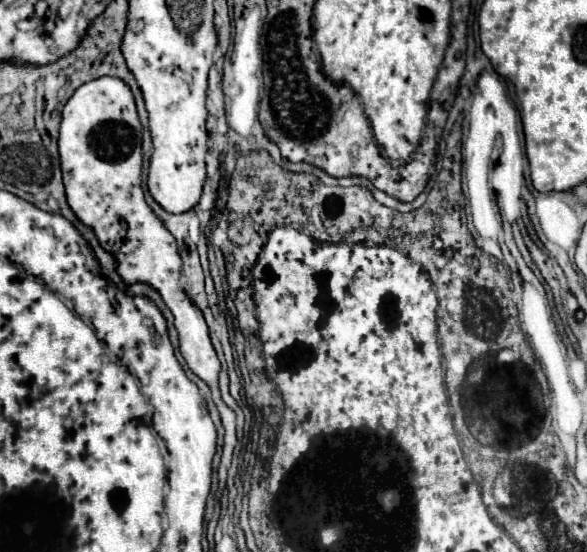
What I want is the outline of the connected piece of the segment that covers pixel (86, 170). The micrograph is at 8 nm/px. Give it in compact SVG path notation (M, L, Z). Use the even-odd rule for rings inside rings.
M97 78L75 90L63 110L59 130L59 156L61 172L67 192L67 202L75 216L93 228L101 246L117 258L117 272L131 282L147 282L159 290L165 304L175 316L179 332L179 350L187 366L203 380L213 392L225 426L225 444L219 464L219 484L225 482L231 466L235 438L235 412L221 400L219 394L219 358L209 340L207 324L201 310L187 298L181 286L181 256L175 238L167 234L163 222L147 206L141 190L141 124L135 110L131 90L119 78Z

